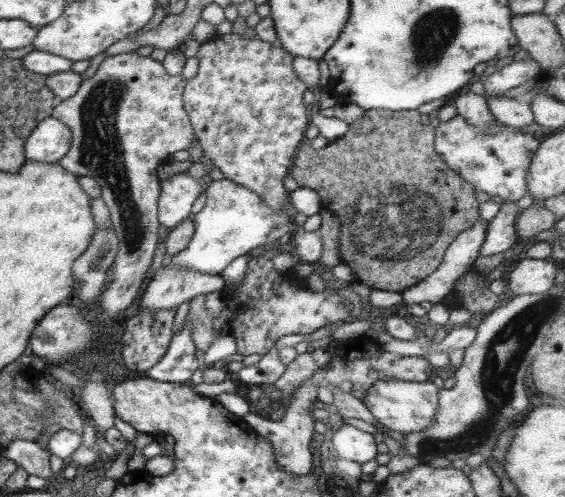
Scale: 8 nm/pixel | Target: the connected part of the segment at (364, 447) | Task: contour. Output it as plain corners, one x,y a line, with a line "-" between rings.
346,423
335,430
330,439
338,456
345,460
353,460
362,465
375,459
378,454
372,434

